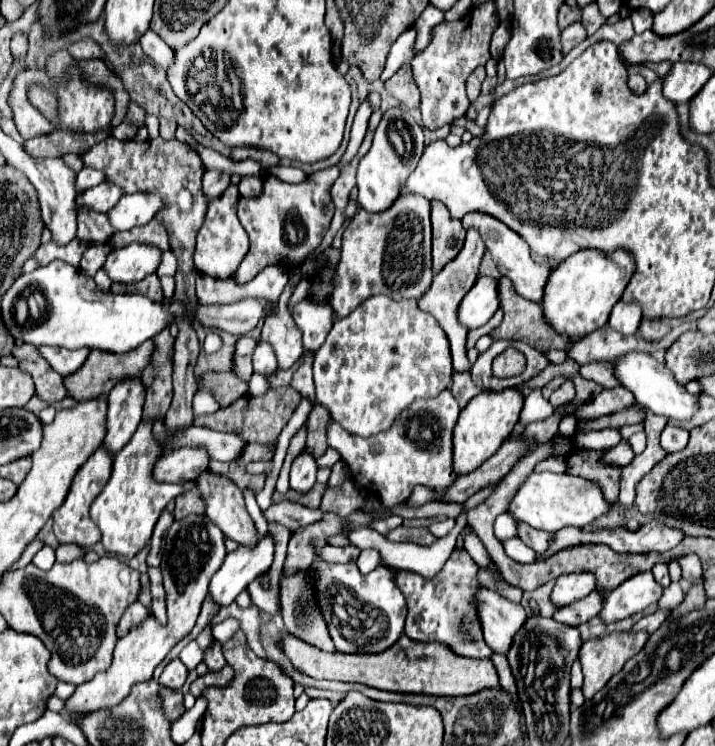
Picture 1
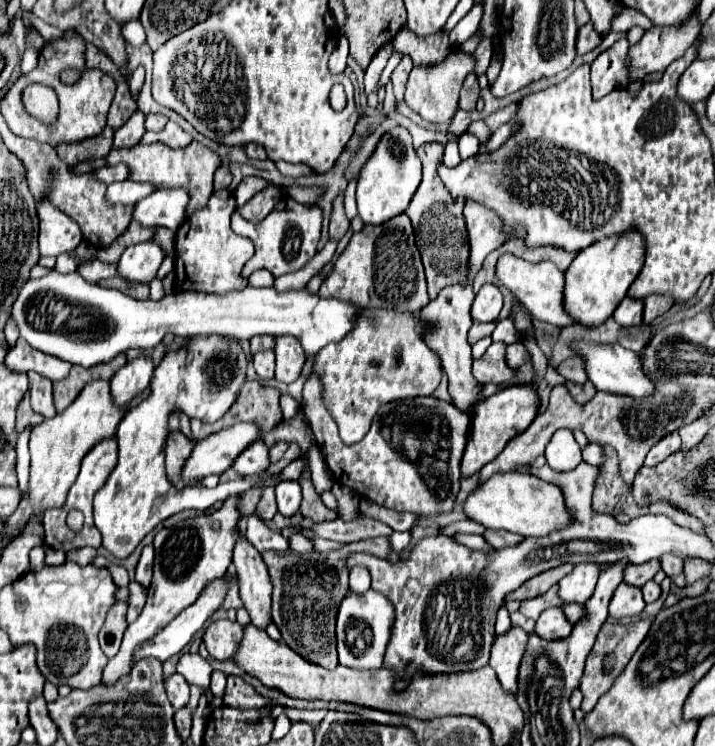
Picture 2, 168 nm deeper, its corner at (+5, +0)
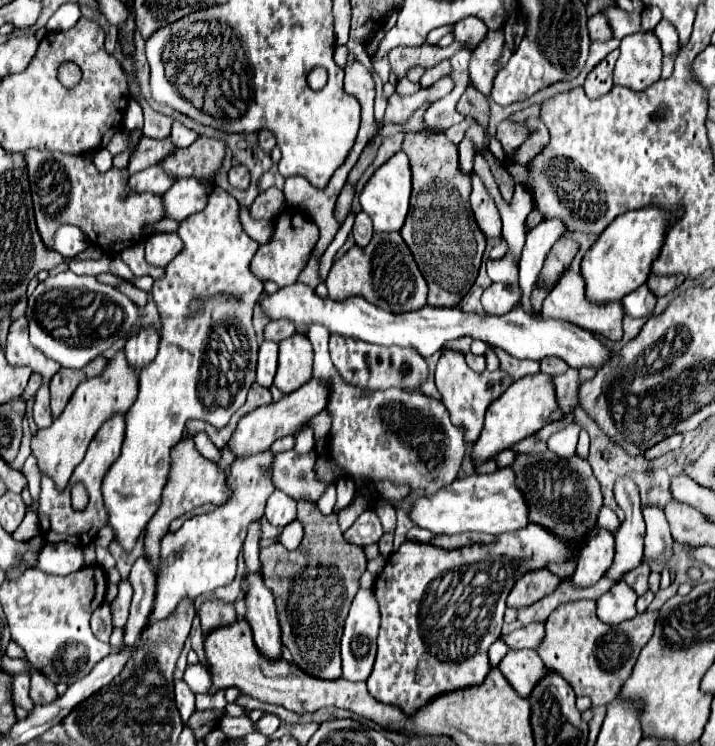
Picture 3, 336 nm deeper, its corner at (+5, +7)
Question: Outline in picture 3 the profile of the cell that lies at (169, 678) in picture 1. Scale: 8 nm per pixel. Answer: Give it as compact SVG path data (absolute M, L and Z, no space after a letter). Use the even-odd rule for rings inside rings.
M183 680L175 682L175 700L181 714L183 724L189 720L189 716L195 712L195 694L189 690L189 686Z

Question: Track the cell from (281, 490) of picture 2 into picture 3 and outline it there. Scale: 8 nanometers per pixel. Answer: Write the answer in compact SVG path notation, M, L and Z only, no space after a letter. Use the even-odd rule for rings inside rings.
M275 490L267 500L267 508L265 508L267 522L275 528L285 528L295 520L295 516L297 516L297 502L291 500L285 492Z

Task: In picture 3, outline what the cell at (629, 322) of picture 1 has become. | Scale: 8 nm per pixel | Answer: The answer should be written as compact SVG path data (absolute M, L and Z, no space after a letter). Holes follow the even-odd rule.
M647 284L639 286L637 290L633 290L631 294L627 294L623 300L623 308L625 308L625 314L633 316L633 318L643 318L643 316L651 316L655 304L657 304L657 298L655 294L647 288Z

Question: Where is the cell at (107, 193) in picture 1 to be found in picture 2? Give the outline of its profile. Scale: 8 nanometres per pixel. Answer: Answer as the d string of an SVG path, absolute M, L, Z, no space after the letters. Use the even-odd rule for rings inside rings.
M117 181L117 183L111 183L107 185L107 195L105 199L109 203L121 203L121 205L133 205L137 203L139 199L147 197L149 193L153 191L151 185L147 183L135 183L135 181Z

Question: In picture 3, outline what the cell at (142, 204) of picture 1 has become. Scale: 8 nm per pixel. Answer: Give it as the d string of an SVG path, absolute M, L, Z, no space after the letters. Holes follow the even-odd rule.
M179 178L165 194L163 194L163 206L167 212L167 218L173 218L177 222L189 218L191 214L197 214L205 208L207 198L211 194L211 188L205 186L205 180L191 178Z

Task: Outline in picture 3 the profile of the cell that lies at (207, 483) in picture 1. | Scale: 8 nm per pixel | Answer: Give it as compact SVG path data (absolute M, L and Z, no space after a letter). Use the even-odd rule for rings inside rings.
M261 574L249 576L249 582L251 588L249 594L245 596L245 604L249 612L247 620L253 632L253 642L267 660L279 660L283 656L281 656L281 628L277 622L275 600L271 592L267 592Z

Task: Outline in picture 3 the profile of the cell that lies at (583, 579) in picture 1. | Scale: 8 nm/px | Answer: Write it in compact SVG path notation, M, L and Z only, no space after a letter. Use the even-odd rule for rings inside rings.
M599 528L583 546L579 554L579 564L573 576L575 586L591 586L599 582L611 568L615 558L615 534L611 530Z

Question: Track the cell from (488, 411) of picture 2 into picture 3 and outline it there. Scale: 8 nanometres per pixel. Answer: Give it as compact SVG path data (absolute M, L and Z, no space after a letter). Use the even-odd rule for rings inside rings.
M539 372L533 376L525 376L521 380L515 380L511 384L511 388L507 388L507 392L499 400L495 400L495 404L491 404L491 408L487 408L483 432L469 454L473 460L473 466L487 462L489 458L497 456L501 450L511 448L513 444L521 442L523 438L539 432L545 424L551 424L561 418L563 418L563 412L559 410L551 376Z

